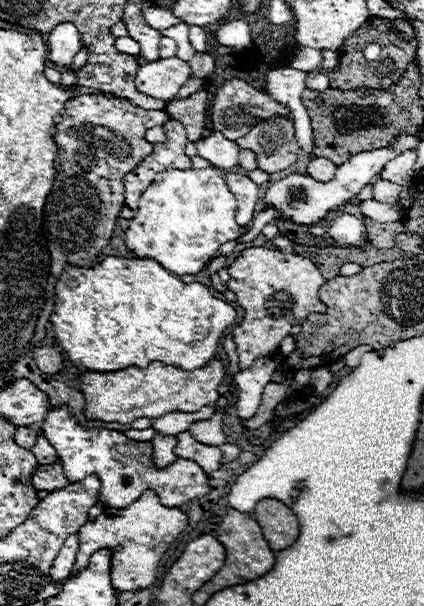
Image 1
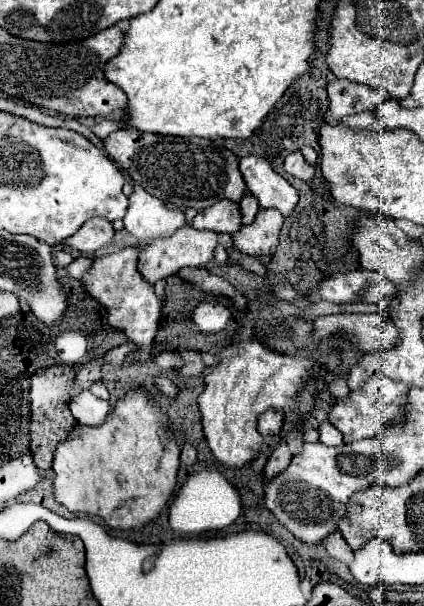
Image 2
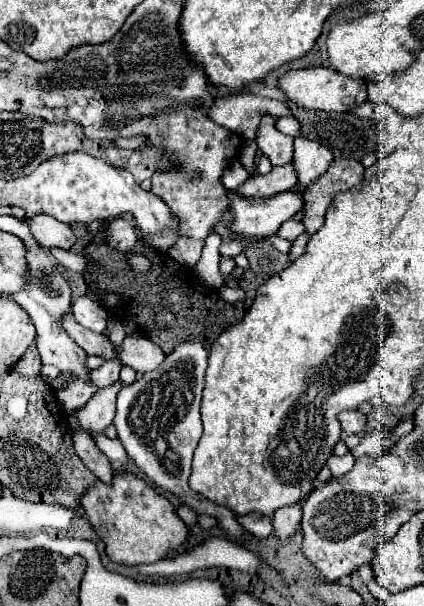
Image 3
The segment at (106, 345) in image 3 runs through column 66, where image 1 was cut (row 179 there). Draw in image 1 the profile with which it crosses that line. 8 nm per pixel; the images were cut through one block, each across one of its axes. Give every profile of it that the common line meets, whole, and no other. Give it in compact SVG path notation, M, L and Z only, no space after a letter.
M314 158L310 164L308 164L308 176L318 180L318 182L330 182L334 178L334 172L336 172L336 164L326 160L326 158Z

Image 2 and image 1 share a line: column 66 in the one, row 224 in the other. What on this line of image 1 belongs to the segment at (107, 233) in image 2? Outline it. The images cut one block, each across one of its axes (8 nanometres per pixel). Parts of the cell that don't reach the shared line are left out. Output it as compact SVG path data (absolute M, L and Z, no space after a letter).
M226 174L224 176L230 192L236 196L238 200L238 208L236 208L236 224L240 226L248 226L254 218L254 206L258 202L260 196L260 186L254 184L250 178L242 176L242 174Z

